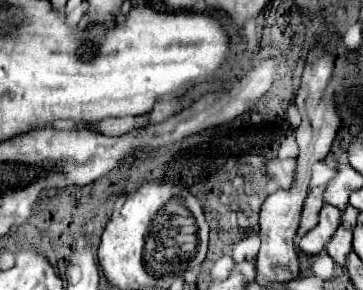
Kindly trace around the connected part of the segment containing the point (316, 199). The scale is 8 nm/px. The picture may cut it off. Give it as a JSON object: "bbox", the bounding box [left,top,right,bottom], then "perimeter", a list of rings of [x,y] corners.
{"bbox":[298,187,326,235],"perimeter":[[[314,187],[308,197],[306,197],[306,203],[304,203],[304,211],[302,211],[302,219],[300,219],[300,227],[298,227],[298,235],[306,235],[316,223],[318,223],[318,213],[324,205],[322,201],[322,193],[324,193],[326,187]]]}

